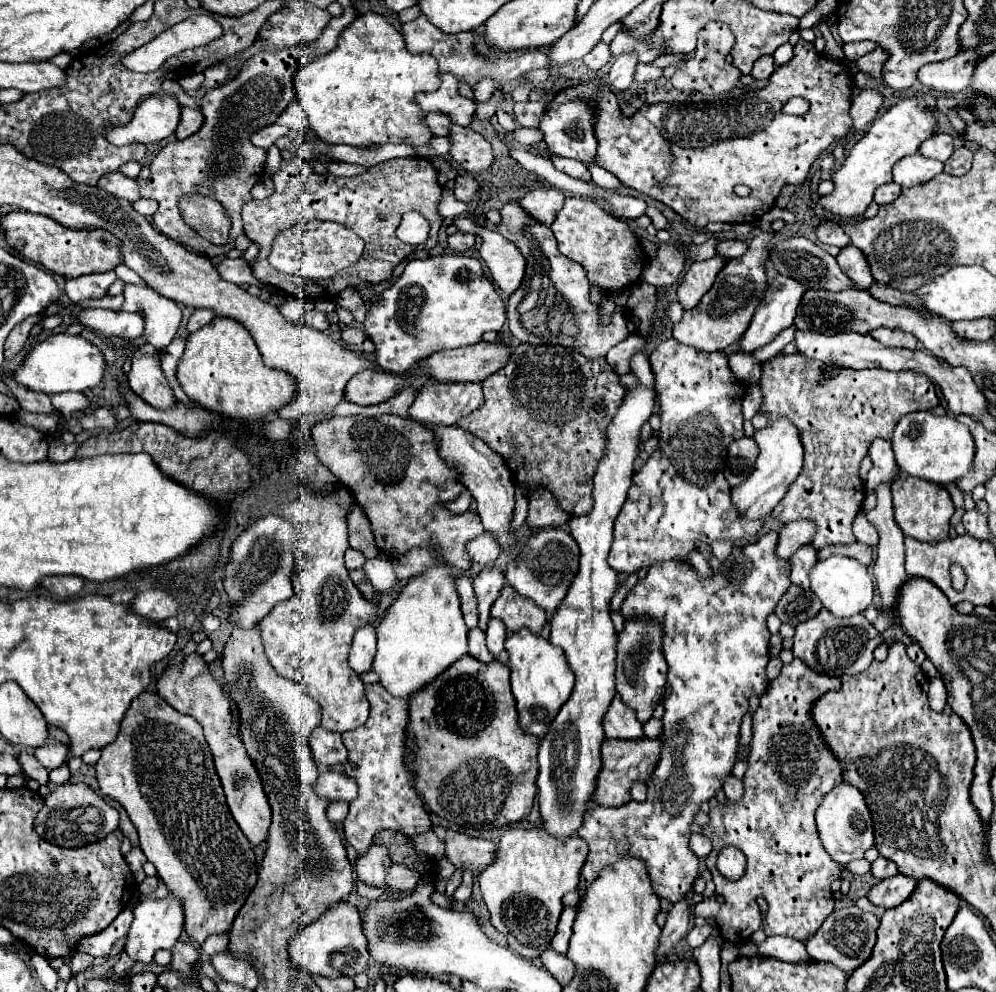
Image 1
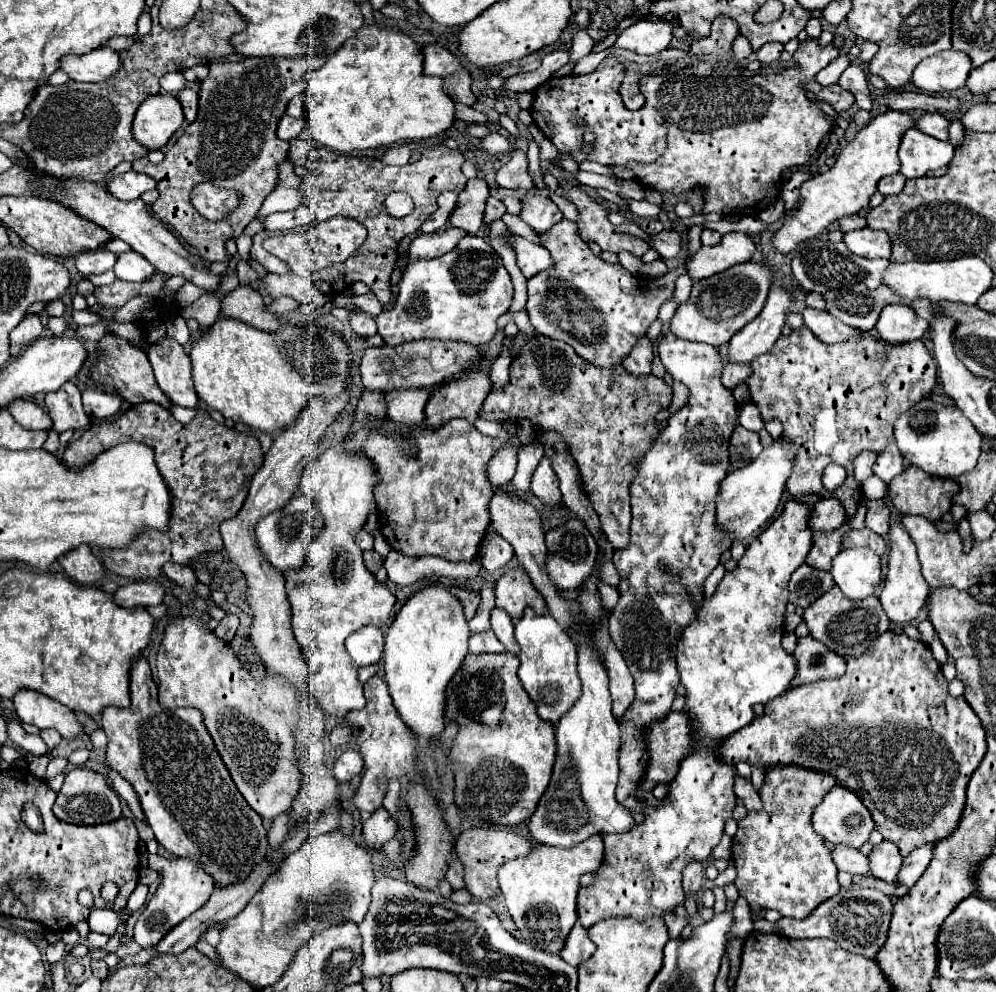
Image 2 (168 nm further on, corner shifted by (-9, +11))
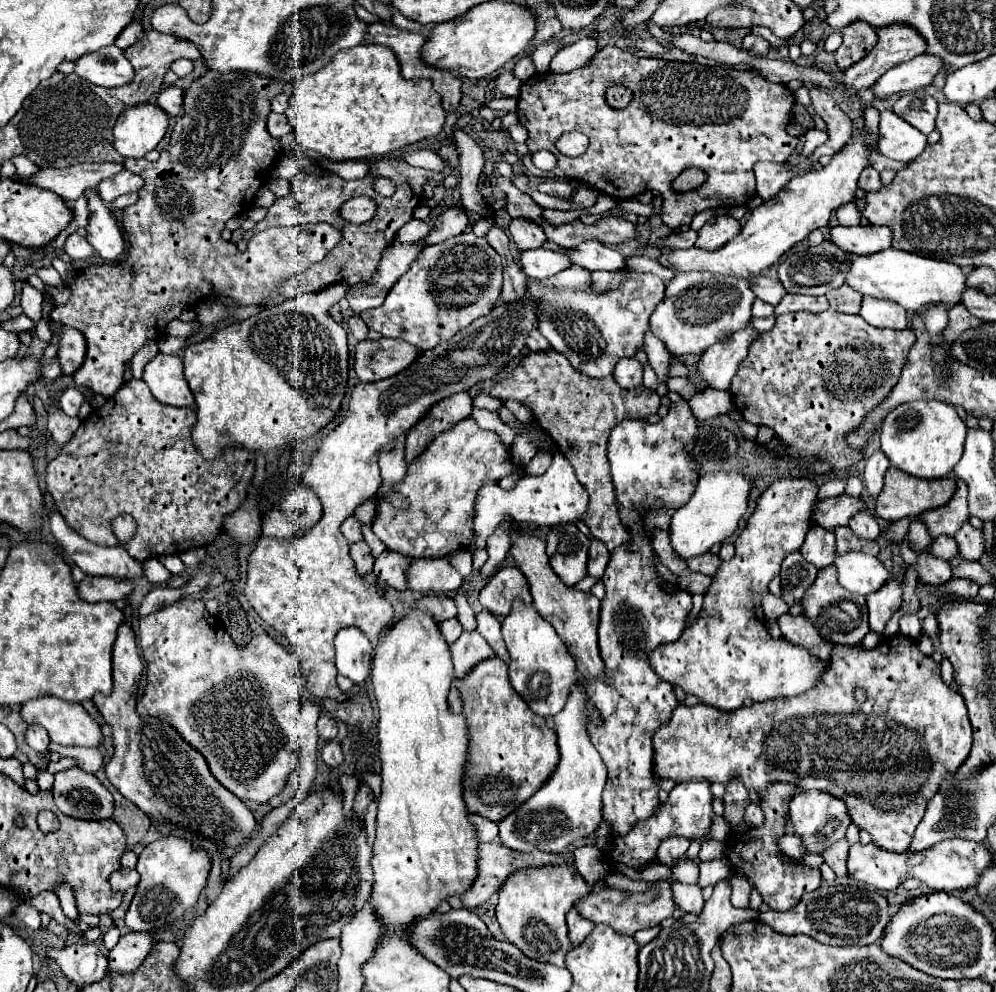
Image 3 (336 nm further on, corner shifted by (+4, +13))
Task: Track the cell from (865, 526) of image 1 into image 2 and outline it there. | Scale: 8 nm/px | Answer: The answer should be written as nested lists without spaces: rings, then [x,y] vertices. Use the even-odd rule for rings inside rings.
[[[863,498],[863,502],[867,502],[867,506],[869,506],[865,526],[869,530],[877,532],[879,536],[887,536],[889,520],[891,520],[891,510],[889,510],[887,502],[885,500],[867,500],[867,498]]]

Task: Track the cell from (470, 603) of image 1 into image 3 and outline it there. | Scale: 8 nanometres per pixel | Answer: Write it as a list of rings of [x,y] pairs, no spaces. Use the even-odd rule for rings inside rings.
[[[422,596],[422,598],[414,604],[414,608],[424,610],[424,612],[428,610],[436,622],[442,622],[442,620],[454,618],[456,612],[458,612],[454,600],[448,598],[448,596],[444,596],[444,598],[424,598],[424,596]]]

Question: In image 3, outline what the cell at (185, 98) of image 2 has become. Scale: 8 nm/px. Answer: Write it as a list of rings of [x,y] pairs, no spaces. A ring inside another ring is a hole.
[[[166,86],[158,94],[158,106],[168,114],[168,116],[178,116],[182,110],[182,90],[178,86]]]

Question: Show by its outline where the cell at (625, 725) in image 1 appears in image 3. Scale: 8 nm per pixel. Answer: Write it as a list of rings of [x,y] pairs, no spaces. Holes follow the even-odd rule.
[[[514,532],[512,538],[512,556],[522,570],[522,574],[528,578],[530,592],[534,598],[536,610],[554,626],[556,634],[562,638],[562,642],[568,646],[570,654],[576,660],[576,668],[580,676],[584,678],[596,678],[596,674],[604,672],[604,662],[600,658],[598,648],[598,622],[600,622],[600,600],[592,596],[590,592],[580,592],[574,586],[566,586],[560,578],[556,578],[554,570],[548,564],[546,544],[536,536],[526,536],[524,532]]]

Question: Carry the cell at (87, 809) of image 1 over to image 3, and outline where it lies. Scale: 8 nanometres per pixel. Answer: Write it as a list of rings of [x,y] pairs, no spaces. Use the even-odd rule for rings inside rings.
[[[80,768],[58,772],[52,794],[58,810],[66,816],[80,820],[112,818],[112,794],[100,784],[96,776],[86,774]]]

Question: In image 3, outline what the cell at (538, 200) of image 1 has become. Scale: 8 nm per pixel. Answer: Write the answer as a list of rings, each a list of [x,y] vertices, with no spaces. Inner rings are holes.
[[[512,220],[508,230],[510,230],[512,240],[516,242],[518,252],[540,248],[546,242],[540,226],[536,226],[534,222],[528,222],[528,220]]]

